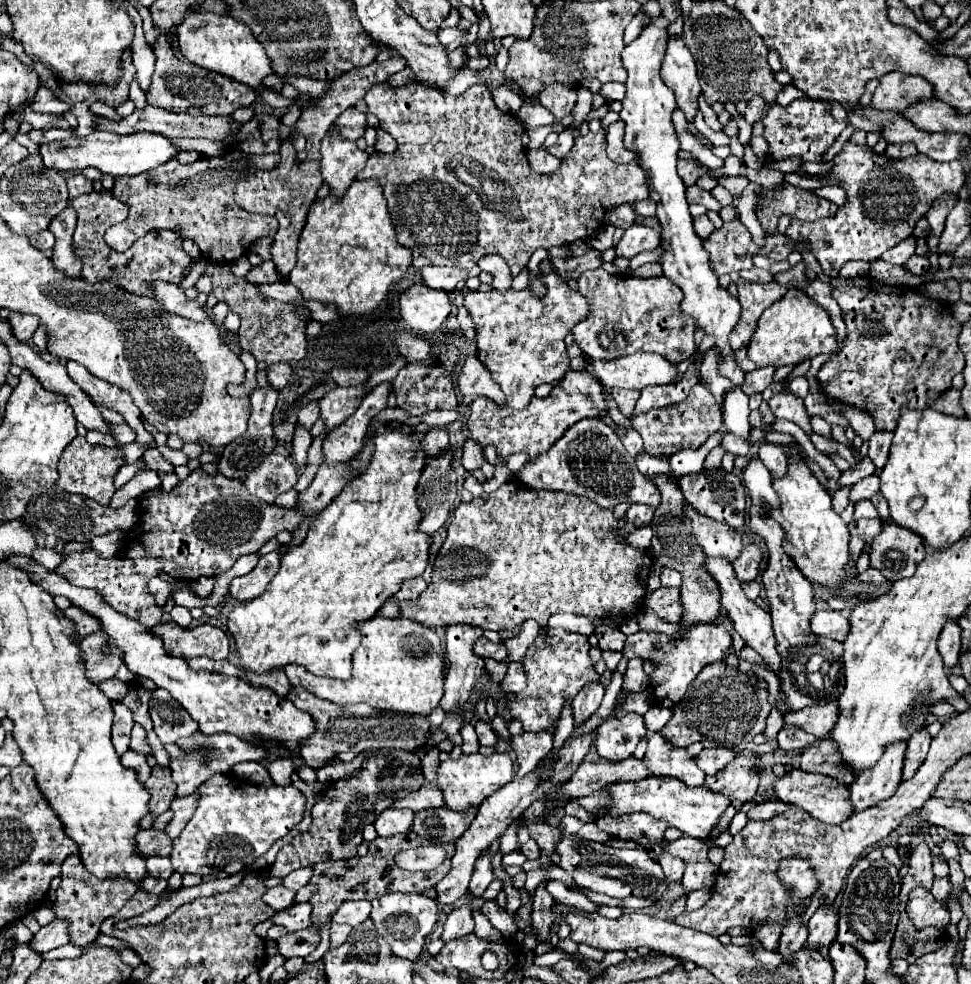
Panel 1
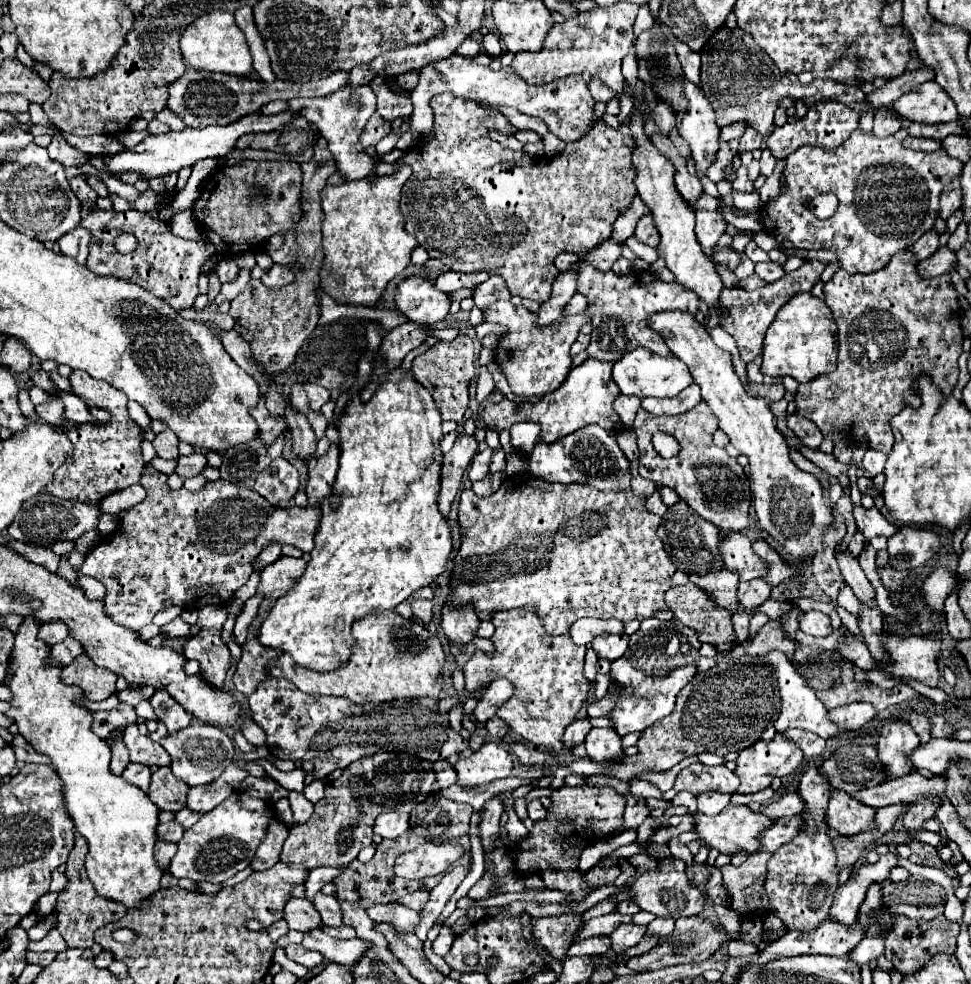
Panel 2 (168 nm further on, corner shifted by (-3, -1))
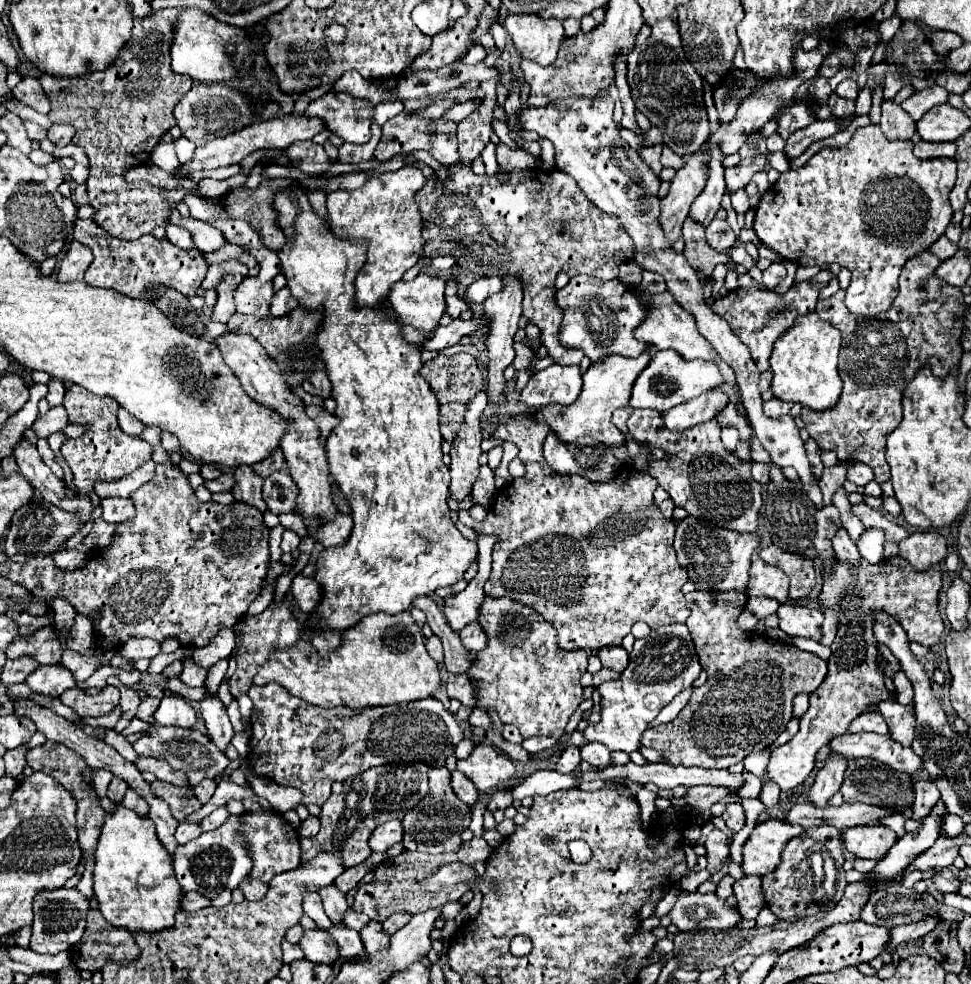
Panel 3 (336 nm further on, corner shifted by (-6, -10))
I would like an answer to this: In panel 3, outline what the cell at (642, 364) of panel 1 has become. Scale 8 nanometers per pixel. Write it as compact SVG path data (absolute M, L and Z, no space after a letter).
M662 350L662 352L656 352L652 362L642 370L638 380L634 382L630 406L666 412L678 404L684 404L684 402L704 394L706 390L720 386L722 382L724 382L724 378L720 376L716 364L712 364L708 360L684 360L674 350Z

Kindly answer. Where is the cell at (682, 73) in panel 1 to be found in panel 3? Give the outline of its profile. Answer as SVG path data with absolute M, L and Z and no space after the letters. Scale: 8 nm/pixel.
M712 150L712 164L710 164L710 174L708 174L706 188L700 194L700 198L694 200L688 218L706 228L714 220L716 212L720 210L724 188L726 186L724 186L724 168L722 168L720 150Z

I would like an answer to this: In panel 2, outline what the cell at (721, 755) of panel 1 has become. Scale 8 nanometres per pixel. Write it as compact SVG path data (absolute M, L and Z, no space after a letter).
M691 763L681 771L685 779L685 789L693 795L713 789L723 793L735 793L737 789L737 777L733 771L729 771L725 765L703 765L703 763Z

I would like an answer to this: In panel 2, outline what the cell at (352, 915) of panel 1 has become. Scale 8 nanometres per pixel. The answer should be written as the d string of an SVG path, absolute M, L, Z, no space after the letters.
M317 893L313 905L317 907L321 919L323 919L323 925L329 925L329 927L337 927L337 925L343 925L343 911L337 903L337 899L333 895L323 895L323 893Z

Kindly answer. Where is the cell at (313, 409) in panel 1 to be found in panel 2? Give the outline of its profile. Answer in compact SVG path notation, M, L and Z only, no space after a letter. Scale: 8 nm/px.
M307 381L307 383L305 383L305 391L307 391L309 407L311 407L313 411L319 411L319 409L329 401L329 391L325 391L323 387L319 387L317 383Z

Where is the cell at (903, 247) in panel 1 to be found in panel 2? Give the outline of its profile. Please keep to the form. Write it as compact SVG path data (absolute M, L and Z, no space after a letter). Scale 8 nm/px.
M931 229L931 231L923 233L923 235L913 243L911 251L913 251L913 255L921 261L921 259L931 257L931 255L937 251L937 247L939 247L939 235Z

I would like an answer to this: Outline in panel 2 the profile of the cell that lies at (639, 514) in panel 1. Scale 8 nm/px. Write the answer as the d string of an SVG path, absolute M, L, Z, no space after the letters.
M655 491L651 497L647 497L647 503L645 503L645 507L647 507L647 511L649 513L653 513L653 515L663 515L665 513L665 503L661 501L661 495Z

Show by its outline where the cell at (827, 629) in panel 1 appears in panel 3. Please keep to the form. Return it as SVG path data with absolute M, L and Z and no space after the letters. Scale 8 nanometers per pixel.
M780 604L778 608L778 628L784 630L788 636L802 636L818 640L822 636L822 622L824 614L818 608L794 606L794 604Z

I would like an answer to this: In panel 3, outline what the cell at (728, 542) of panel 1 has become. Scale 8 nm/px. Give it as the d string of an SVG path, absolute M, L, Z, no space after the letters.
M758 554L752 558L750 566L750 582L746 588L748 596L768 596L776 598L778 602L788 600L788 576L776 568L768 566Z

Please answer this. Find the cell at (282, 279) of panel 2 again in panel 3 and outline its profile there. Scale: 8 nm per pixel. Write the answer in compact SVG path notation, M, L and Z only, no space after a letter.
M288 288L276 290L274 298L272 298L272 306L270 306L270 316L274 316L274 318L288 316L296 306L298 306L298 302L292 298Z

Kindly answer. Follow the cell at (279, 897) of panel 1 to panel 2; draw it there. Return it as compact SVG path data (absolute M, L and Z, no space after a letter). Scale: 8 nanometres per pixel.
M289 897L289 901L285 903L285 921L289 929L297 931L321 927L321 917L317 909L313 907L311 901L305 901L301 897Z

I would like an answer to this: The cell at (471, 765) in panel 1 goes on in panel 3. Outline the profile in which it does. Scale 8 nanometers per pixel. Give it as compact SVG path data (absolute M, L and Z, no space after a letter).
M486 744L474 746L474 750L466 760L458 760L456 770L466 774L480 792L510 780L516 772L510 758L506 758L494 746L486 746Z

